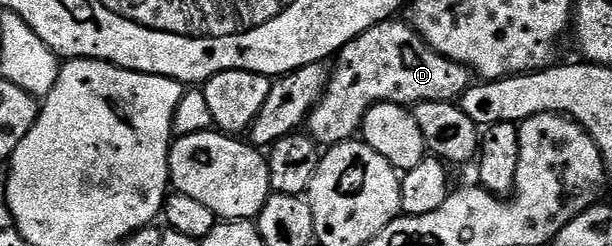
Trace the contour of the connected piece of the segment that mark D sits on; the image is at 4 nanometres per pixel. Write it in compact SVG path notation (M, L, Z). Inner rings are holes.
M390 20L377 25L351 40L336 55L337 67L332 67L329 85L325 87L325 96L307 119L308 137L322 147L336 146L338 142L350 141L360 131L365 113L380 102L399 102L416 104L418 102L451 102L460 99L461 94L471 84L470 71L450 58L444 58L416 34L412 26L404 21Z

